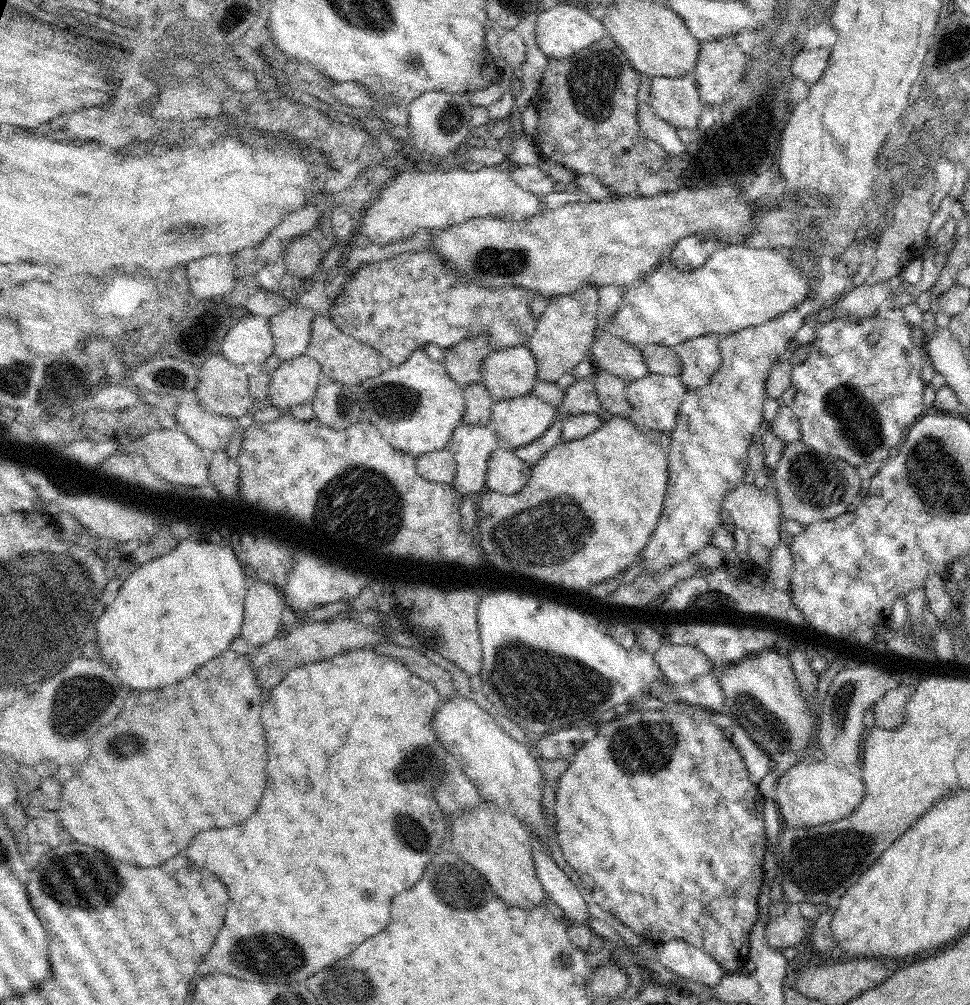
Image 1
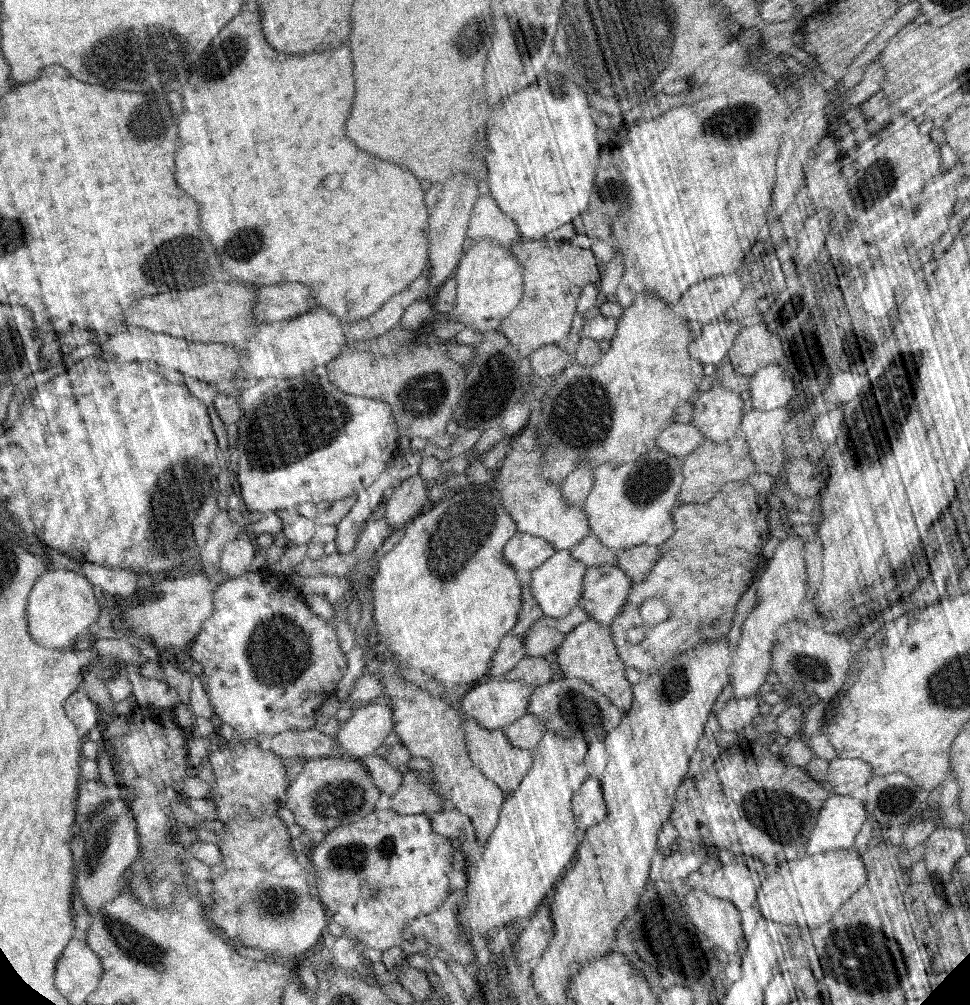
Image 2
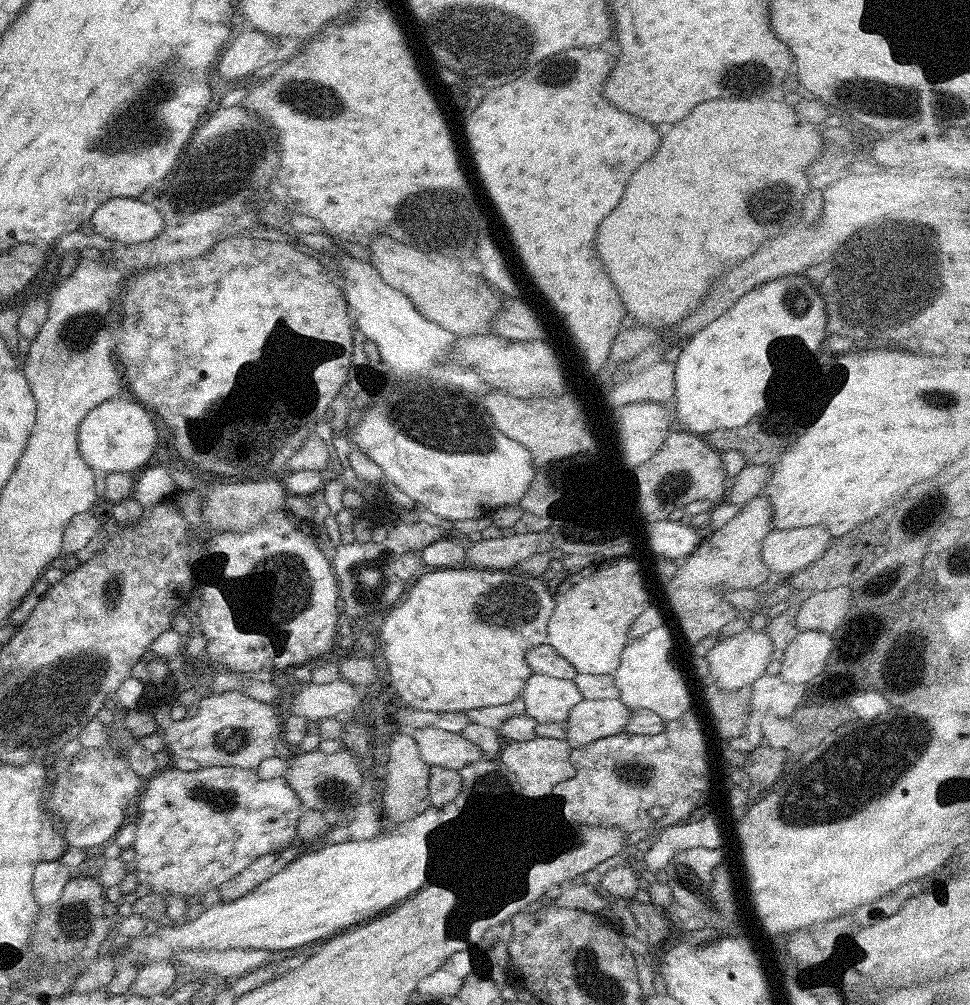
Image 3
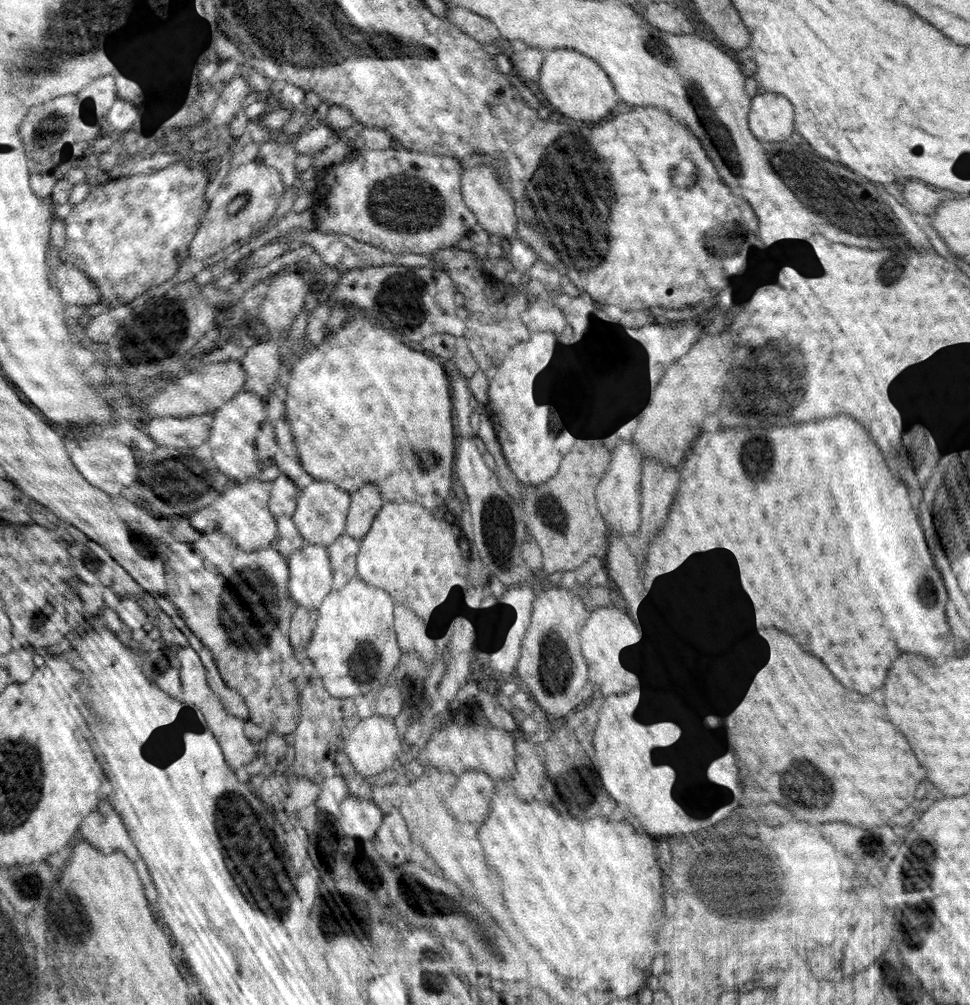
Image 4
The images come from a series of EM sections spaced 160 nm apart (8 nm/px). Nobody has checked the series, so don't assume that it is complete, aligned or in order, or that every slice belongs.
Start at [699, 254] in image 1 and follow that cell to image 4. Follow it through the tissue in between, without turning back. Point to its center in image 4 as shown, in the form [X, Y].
[105, 464]

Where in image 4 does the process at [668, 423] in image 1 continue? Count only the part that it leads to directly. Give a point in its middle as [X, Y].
[231, 442]

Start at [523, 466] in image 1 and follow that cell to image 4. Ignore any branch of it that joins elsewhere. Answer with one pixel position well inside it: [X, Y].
[365, 503]

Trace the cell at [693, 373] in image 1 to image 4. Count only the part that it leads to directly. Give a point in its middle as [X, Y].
[205, 389]

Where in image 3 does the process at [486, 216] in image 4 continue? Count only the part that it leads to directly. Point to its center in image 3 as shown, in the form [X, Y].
[236, 508]

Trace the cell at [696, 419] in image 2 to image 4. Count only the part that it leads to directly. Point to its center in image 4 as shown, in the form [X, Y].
[372, 746]

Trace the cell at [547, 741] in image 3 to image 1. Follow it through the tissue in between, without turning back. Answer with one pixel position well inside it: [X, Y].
[564, 331]

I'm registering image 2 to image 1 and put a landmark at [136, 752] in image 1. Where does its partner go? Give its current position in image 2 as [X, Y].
[450, 61]

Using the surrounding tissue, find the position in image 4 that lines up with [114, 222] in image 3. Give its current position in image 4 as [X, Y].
[776, 112]

